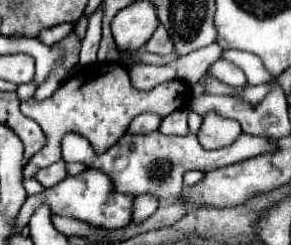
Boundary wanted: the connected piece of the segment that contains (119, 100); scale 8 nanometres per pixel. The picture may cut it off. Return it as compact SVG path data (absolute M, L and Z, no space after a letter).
M94 63L94 69L84 69L84 73L74 75L66 83L62 83L62 87L50 99L28 99L20 105L20 111L46 131L46 147L28 161L28 165L24 167L24 177L34 177L38 169L62 159L60 139L64 137L64 133L78 131L88 137L96 153L104 153L128 131L128 125L136 115L152 111L160 117L166 117L168 113L186 107L186 103L190 101L188 93L188 85L178 79L160 83L152 91L138 91L132 87L126 67L122 67L120 63Z

